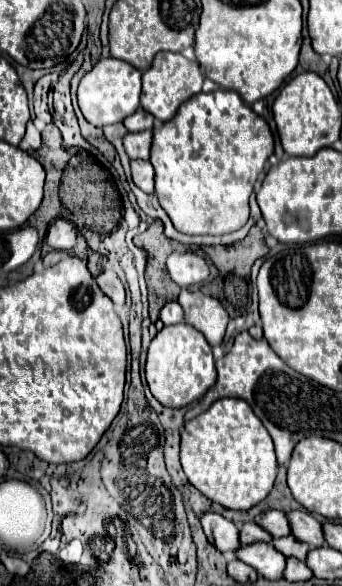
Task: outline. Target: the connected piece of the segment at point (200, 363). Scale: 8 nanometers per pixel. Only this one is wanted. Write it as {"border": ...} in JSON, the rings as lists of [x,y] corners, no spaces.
{"border":[[[181,322],[173,326],[163,326],[157,336],[149,344],[147,364],[145,364],[145,378],[149,384],[151,394],[169,408],[183,408],[191,402],[199,400],[217,378],[215,362],[211,354],[211,346],[207,344],[205,336],[195,330],[193,326]]]}

